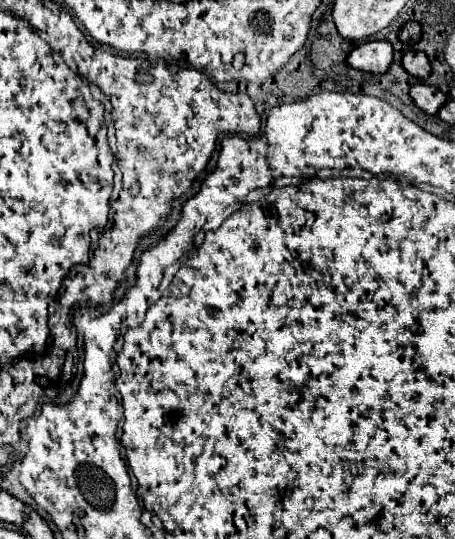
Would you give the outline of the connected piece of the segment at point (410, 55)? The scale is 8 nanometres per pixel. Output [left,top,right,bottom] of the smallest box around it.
[402,52,430,80]

